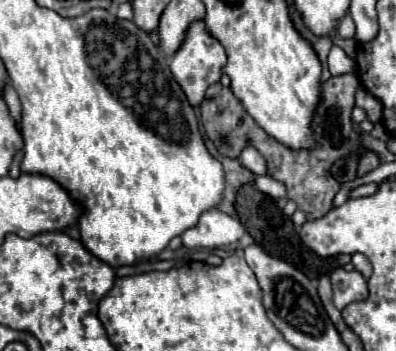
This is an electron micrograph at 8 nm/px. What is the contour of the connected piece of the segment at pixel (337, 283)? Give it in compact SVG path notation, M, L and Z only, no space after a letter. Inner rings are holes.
M342 267L330 273L332 291L334 291L334 305L342 311L346 305L354 301L362 301L368 295L366 279L358 271L346 271Z

